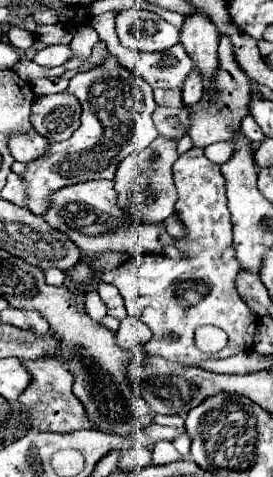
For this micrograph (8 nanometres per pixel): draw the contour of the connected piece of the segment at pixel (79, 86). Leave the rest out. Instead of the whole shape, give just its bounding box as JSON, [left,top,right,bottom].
[20,57,158,215]

